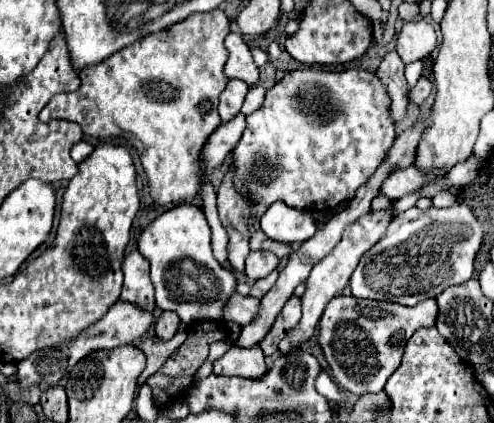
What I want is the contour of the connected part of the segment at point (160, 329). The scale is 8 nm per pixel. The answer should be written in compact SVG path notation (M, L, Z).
M161 312L161 316L155 322L155 334L159 338L163 338L163 340L169 340L169 338L173 338L177 334L179 324L181 324L181 318L177 318L177 314Z

